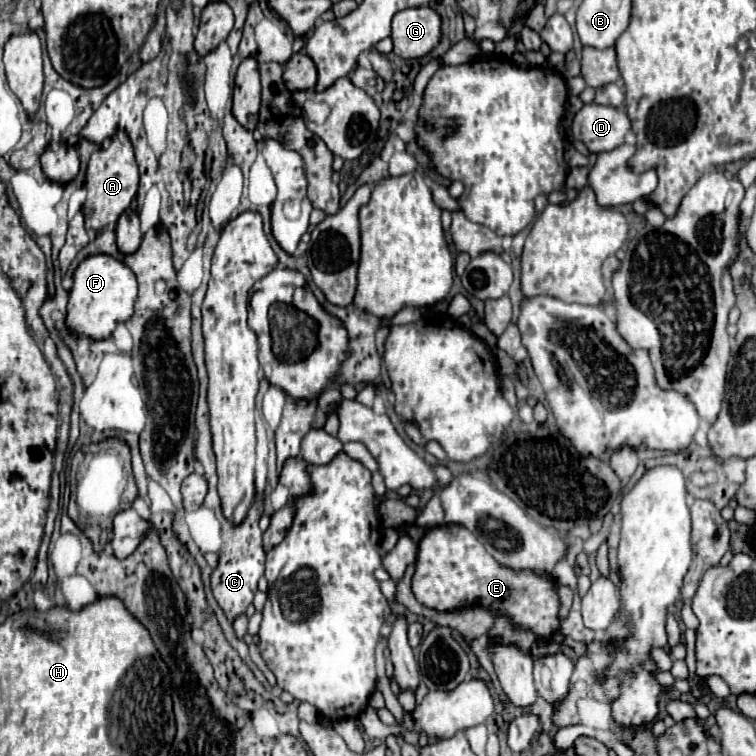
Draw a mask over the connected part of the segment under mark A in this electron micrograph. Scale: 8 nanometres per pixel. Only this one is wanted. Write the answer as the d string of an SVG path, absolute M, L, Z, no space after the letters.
M118 129L110 141L108 149L98 149L92 153L88 169L86 169L86 189L88 197L84 201L84 217L88 231L102 231L106 225L116 223L120 213L128 209L138 191L138 165L134 159L134 149L130 137L124 129Z

